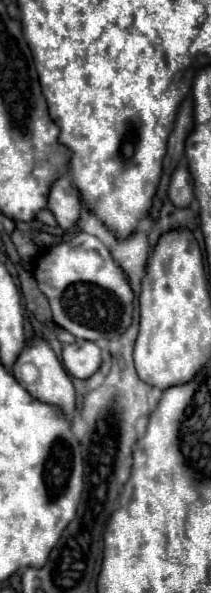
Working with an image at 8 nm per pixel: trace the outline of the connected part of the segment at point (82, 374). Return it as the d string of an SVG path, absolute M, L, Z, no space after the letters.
M78 340L76 344L64 346L62 358L70 376L78 380L88 380L102 364L100 348L94 342L86 342L86 340Z

